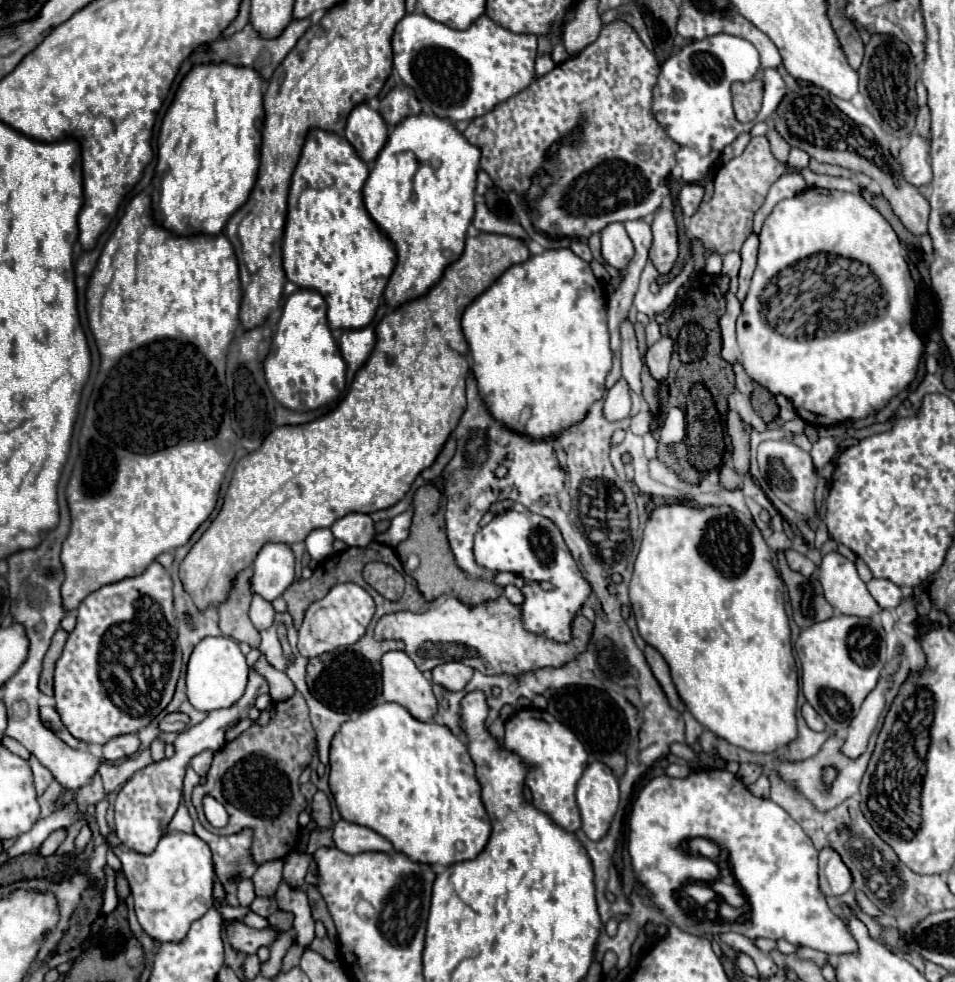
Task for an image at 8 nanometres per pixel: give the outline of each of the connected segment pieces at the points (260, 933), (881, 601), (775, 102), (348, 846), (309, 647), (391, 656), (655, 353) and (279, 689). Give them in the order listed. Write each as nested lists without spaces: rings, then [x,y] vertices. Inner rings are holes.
[[[239,920],[229,922],[225,932],[227,932],[227,940],[229,940],[231,948],[235,952],[243,952],[243,954],[255,954],[259,946],[269,946],[275,940],[273,930],[269,930],[269,928],[253,930]]]
[[[871,578],[867,582],[867,590],[883,610],[897,608],[903,600],[903,588],[895,586],[893,582],[889,582],[885,578]]]
[[[765,68],[763,70],[763,106],[757,114],[757,122],[763,122],[769,118],[769,114],[779,106],[781,98],[785,96],[785,82],[779,76],[777,70]]]
[[[339,820],[333,824],[333,840],[335,846],[347,854],[359,854],[359,852],[389,852],[393,846],[389,840],[385,840],[381,834],[359,826],[351,824],[347,820]]]
[[[337,584],[323,600],[309,606],[305,620],[299,628],[299,652],[301,652],[301,656],[313,658],[313,656],[331,652],[339,646],[348,647],[349,644],[357,642],[365,634],[373,614],[375,614],[375,602],[361,586]],[[327,612],[329,612],[329,630],[327,630],[327,624],[325,624]]]
[[[391,650],[387,654],[383,654],[381,658],[381,666],[383,666],[383,698],[387,702],[397,702],[403,708],[407,708],[411,712],[411,716],[415,716],[417,720],[431,720],[433,714],[437,712],[437,700],[431,692],[431,682],[417,670],[415,662],[401,650]]]
[[[665,334],[657,344],[653,344],[645,354],[645,364],[655,380],[665,380],[669,372],[669,360],[673,354],[673,340]]]
[[[265,654],[259,656],[259,660],[251,666],[251,670],[257,670],[257,674],[261,674],[261,676],[267,680],[269,690],[273,692],[275,702],[283,702],[283,700],[287,700],[287,698],[291,698],[291,696],[295,694],[295,686],[293,686],[293,682],[289,680],[289,676],[287,676],[285,672],[275,670],[275,668],[267,662]]]

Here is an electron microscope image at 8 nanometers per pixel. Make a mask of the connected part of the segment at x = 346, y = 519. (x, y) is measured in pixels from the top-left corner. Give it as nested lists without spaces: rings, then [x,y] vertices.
[[[347,514],[331,526],[331,532],[335,540],[345,542],[347,546],[367,546],[375,534],[373,520],[367,514]]]

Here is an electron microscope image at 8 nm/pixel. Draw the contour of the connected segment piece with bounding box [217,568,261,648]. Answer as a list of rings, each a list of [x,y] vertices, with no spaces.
[[[245,568],[237,574],[231,582],[229,598],[217,608],[219,612],[219,628],[225,636],[247,642],[251,648],[257,648],[261,642],[259,632],[249,622],[249,604],[251,604],[251,590],[249,582],[243,582],[251,574],[251,568]]]

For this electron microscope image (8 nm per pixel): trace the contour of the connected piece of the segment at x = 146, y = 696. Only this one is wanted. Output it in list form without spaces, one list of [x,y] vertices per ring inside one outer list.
[[[159,562],[135,576],[107,584],[89,594],[77,608],[77,626],[69,634],[55,668],[57,712],[67,730],[83,740],[105,744],[107,740],[145,728],[173,698],[181,672],[181,648],[177,642],[177,614],[173,606],[173,580]]]

